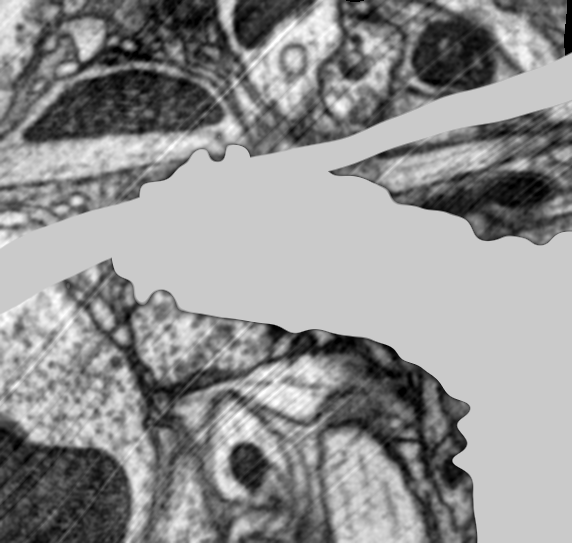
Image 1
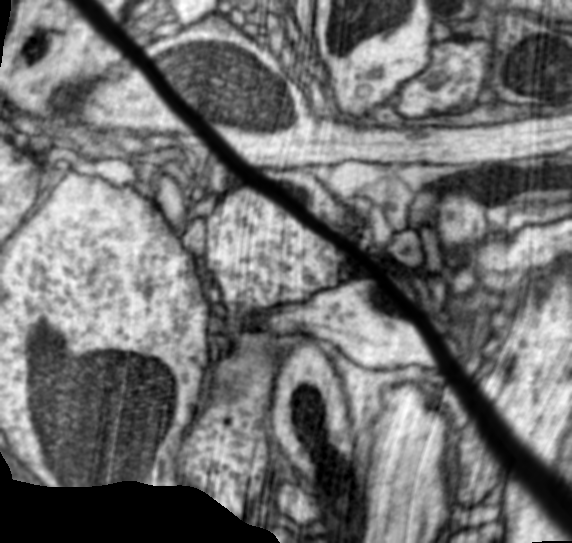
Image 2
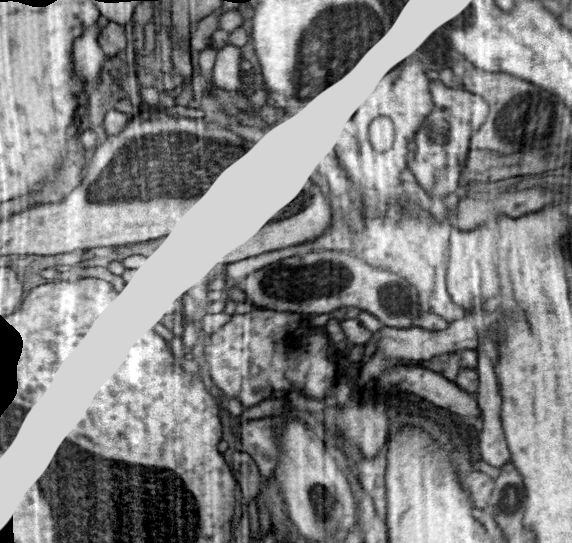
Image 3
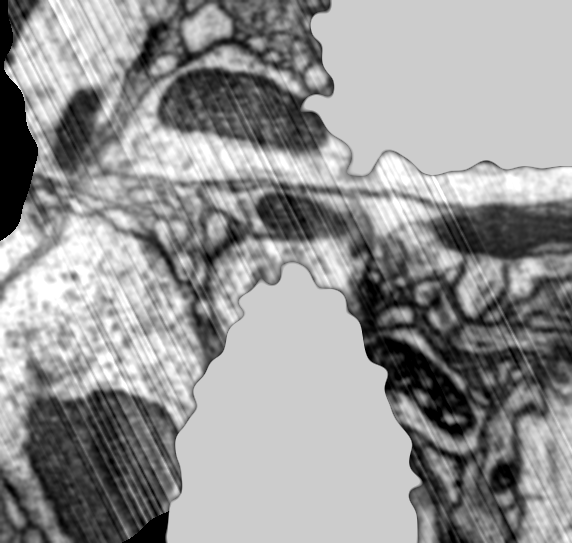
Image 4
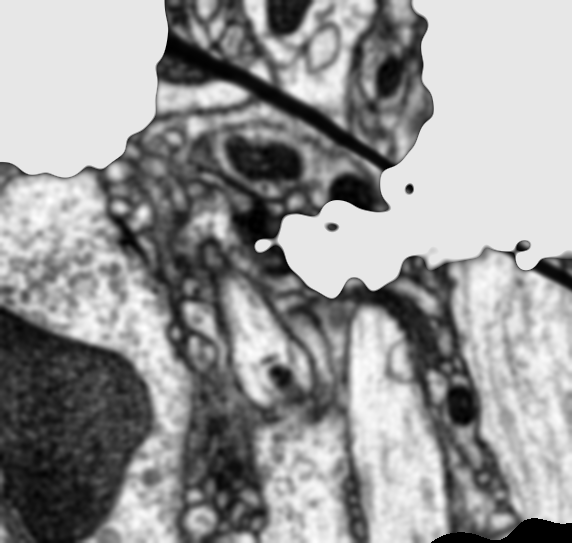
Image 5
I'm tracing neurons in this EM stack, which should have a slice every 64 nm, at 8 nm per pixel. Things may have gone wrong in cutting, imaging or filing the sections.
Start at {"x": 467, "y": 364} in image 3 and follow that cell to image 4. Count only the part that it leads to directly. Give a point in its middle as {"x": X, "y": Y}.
{"x": 530, "y": 271}

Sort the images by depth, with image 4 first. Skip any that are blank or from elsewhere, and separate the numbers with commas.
4, 2, 1, 3, 5

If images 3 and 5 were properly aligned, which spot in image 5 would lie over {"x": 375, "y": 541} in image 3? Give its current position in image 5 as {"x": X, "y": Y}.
{"x": 333, "y": 422}

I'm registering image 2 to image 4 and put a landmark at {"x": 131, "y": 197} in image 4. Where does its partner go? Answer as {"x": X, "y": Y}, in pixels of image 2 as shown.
{"x": 133, "y": 150}

